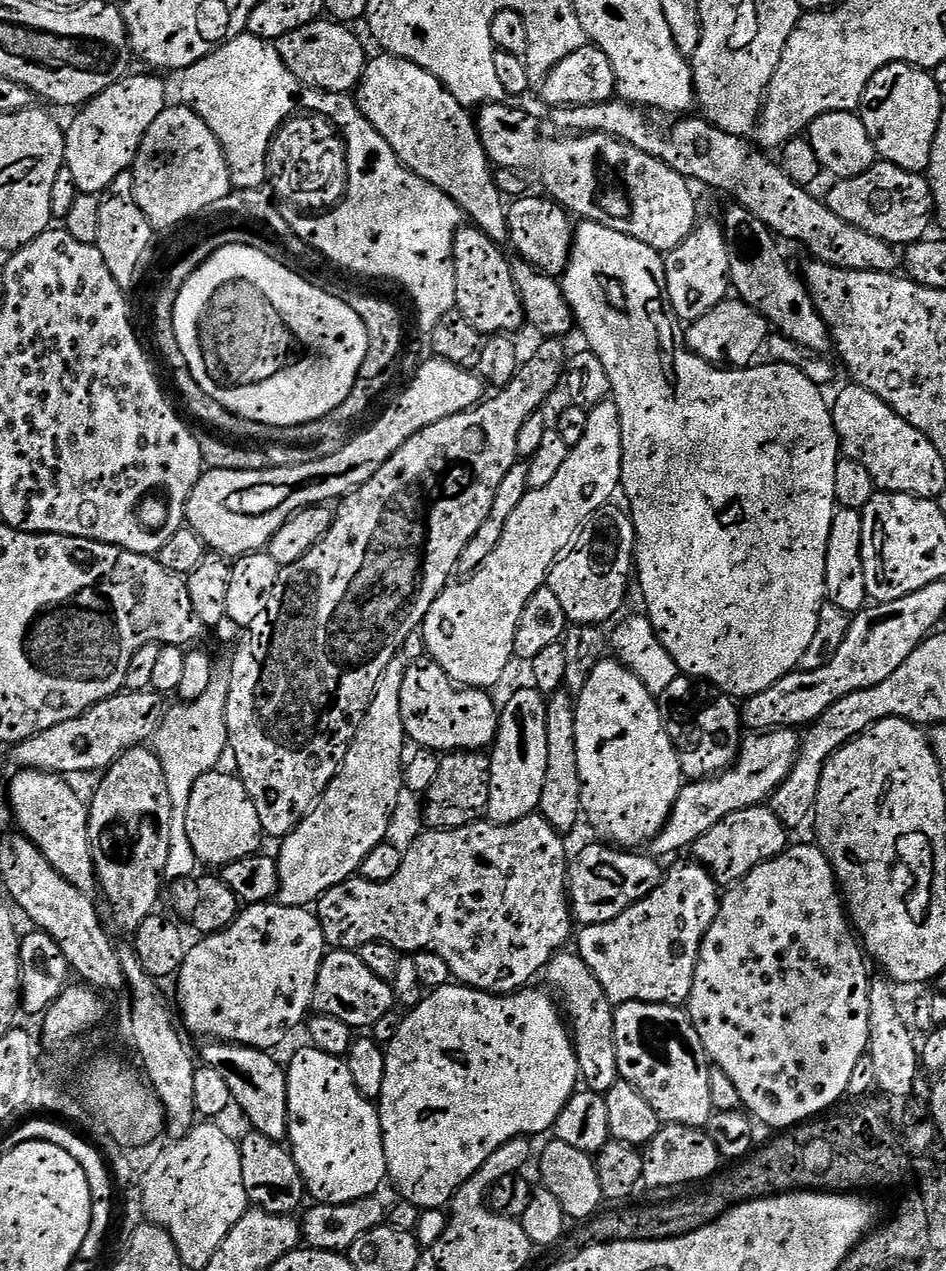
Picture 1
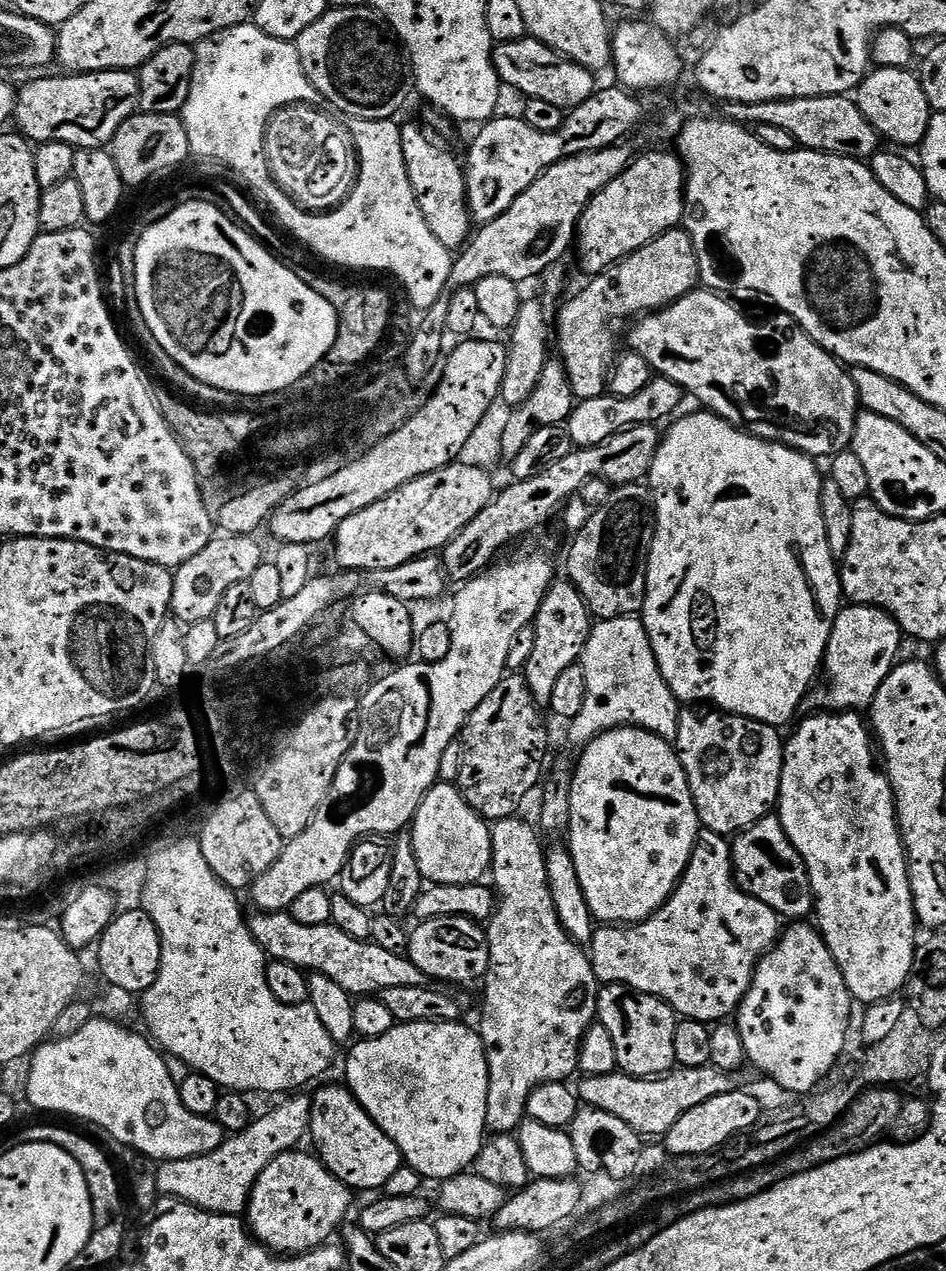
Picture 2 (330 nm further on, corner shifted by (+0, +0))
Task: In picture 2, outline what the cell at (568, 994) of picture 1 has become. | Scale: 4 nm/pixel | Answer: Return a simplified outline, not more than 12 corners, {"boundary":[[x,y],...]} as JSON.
{"boundary":[[492,829],[487,1131],[571,1081],[602,987],[541,833]]}

